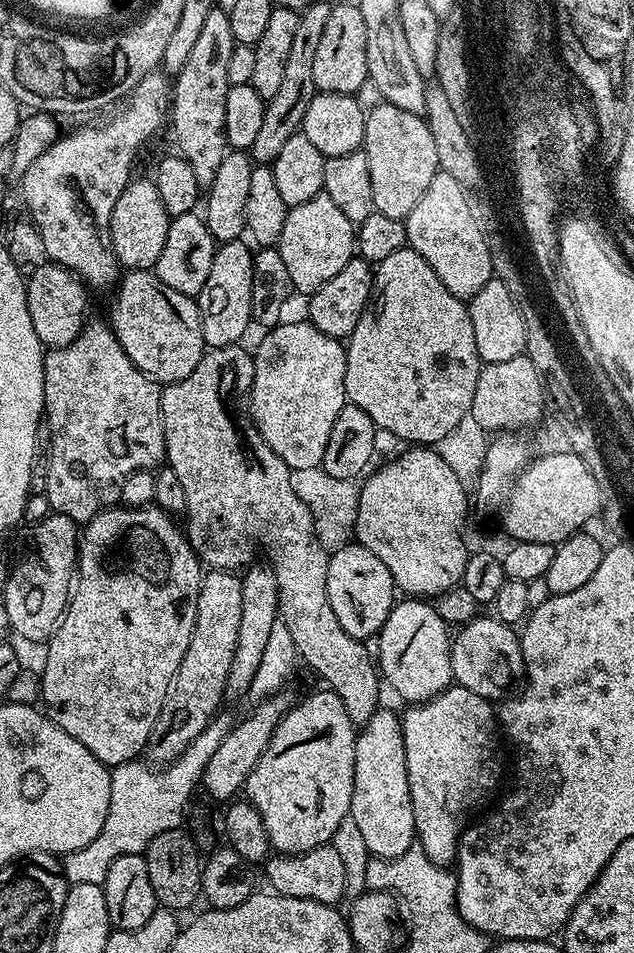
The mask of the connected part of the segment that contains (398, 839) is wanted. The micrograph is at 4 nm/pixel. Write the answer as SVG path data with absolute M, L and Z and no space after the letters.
M381 706L356 733L350 824L356 827L361 842L378 860L393 860L406 854L416 840L406 770L406 746L400 721L401 717L397 713L395 716L387 706Z

